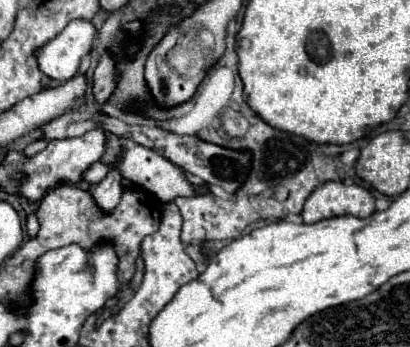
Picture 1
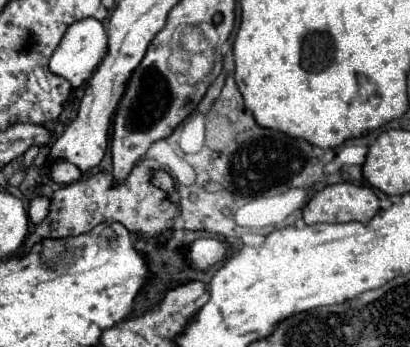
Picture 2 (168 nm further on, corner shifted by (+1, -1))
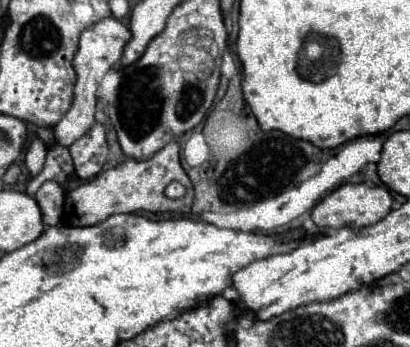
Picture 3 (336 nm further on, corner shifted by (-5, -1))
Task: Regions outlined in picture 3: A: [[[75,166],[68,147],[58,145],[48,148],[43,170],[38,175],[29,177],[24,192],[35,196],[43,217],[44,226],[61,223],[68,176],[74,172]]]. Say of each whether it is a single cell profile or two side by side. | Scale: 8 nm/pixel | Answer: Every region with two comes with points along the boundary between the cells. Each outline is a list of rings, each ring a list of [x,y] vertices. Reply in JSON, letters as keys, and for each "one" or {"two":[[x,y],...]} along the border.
{"A":{"two":[[64,186],[49,179],[34,195]]}}

